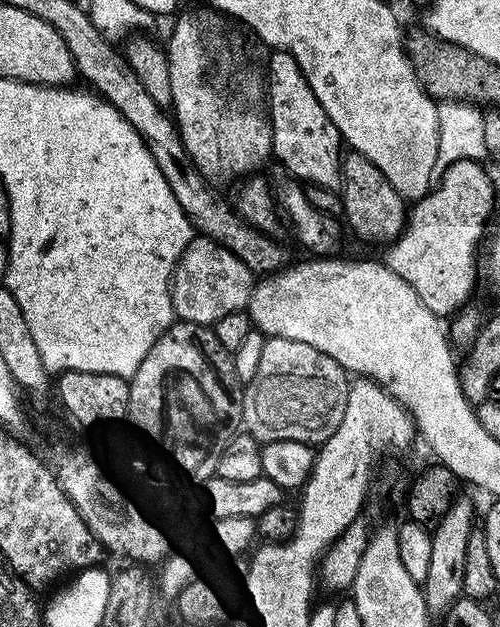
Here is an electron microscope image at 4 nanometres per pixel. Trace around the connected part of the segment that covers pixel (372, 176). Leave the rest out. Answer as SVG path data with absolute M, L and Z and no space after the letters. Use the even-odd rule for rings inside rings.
M351 154L341 164L343 173L343 212L347 215L347 224L363 240L376 240L382 246L398 241L409 223L409 204L403 195L369 162L365 157Z

